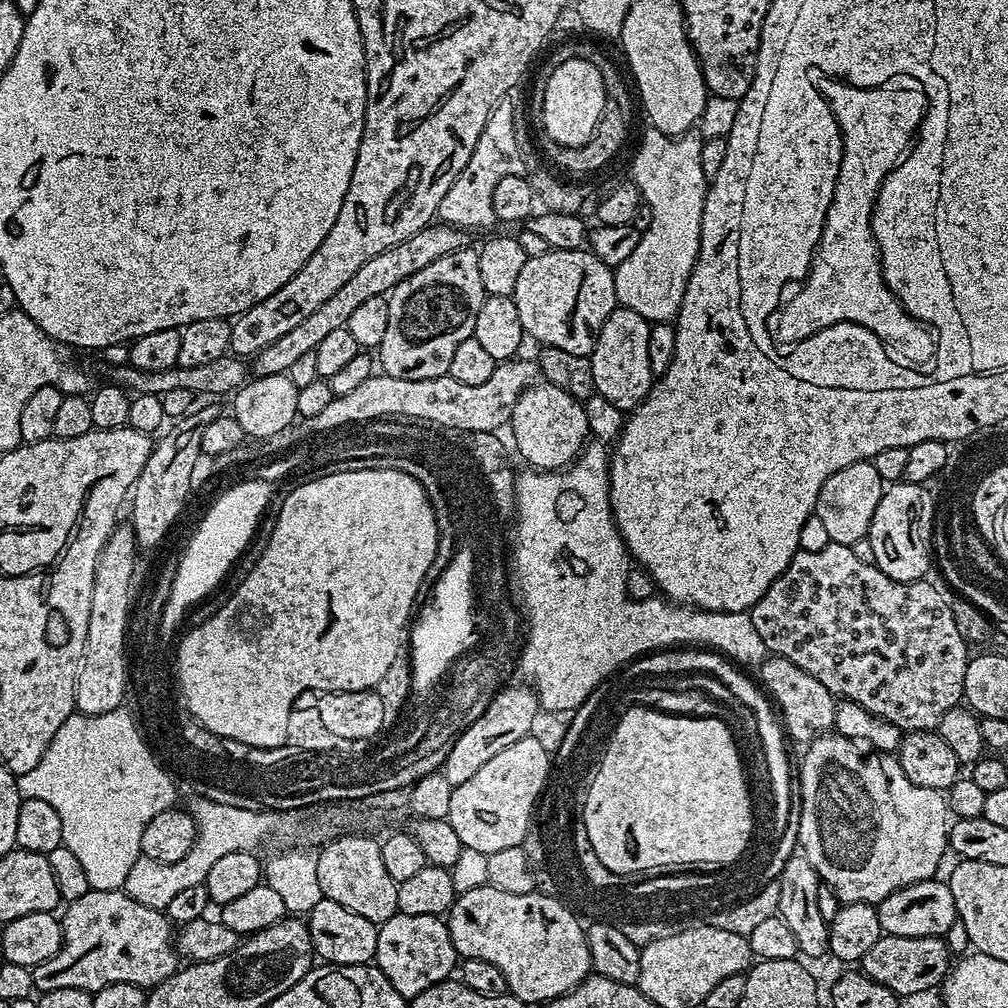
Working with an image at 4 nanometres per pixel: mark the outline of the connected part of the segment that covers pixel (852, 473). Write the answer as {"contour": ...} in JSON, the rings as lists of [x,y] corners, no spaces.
{"contour":[[[860,460],[857,464],[838,470],[838,474],[830,474],[818,494],[815,516],[822,518],[829,532],[832,543],[854,545],[867,537],[870,522],[874,518],[874,510],[878,510],[878,502],[882,502],[882,494],[886,481],[874,470],[872,463]]]}

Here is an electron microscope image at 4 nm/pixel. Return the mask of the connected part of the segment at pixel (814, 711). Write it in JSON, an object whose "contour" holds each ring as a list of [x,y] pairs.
{"contour":[[[769,655],[764,663],[759,665],[760,680],[768,687],[770,695],[776,699],[775,707],[782,717],[783,730],[789,737],[803,742],[811,742],[818,736],[825,735],[835,725],[837,697],[833,696],[814,674],[802,670],[781,656]]]}

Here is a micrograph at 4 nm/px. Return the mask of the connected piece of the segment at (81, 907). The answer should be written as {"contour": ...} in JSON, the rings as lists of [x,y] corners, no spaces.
{"contour":[[[89,890],[82,894],[82,898],[71,901],[63,909],[62,923],[64,937],[58,954],[32,969],[32,987],[37,993],[63,990],[69,986],[85,988],[94,993],[102,990],[102,986],[110,986],[114,982],[130,982],[145,990],[151,990],[176,973],[178,953],[172,921],[161,909],[142,906],[142,902],[134,902],[134,898],[130,898],[123,890]]]}

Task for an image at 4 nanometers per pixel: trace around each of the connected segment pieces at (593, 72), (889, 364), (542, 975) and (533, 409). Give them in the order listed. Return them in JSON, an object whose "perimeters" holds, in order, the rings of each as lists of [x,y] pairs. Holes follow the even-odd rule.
{"perimeters":[[[[582,58],[561,60],[559,66],[547,73],[548,81],[543,81],[545,97],[542,98],[538,119],[544,123],[547,139],[553,144],[561,144],[564,148],[577,148],[587,142],[598,126],[598,118],[602,118],[602,110],[608,95],[602,82],[602,74],[598,74],[598,66],[594,62],[586,62]]],[[[838,322],[834,326],[826,326],[826,330],[818,330],[818,334],[810,334],[802,342],[791,345],[782,357],[786,374],[798,378],[813,390],[831,390],[833,392],[853,392],[870,388],[886,388],[900,390],[900,370],[896,363],[886,358],[886,350],[882,342],[866,326],[858,326],[850,322]],[[868,368],[876,372],[876,380],[860,380],[860,376],[868,376]]],[[[489,883],[457,895],[446,913],[448,933],[454,942],[457,957],[464,960],[482,958],[482,962],[494,962],[494,966],[498,966],[506,978],[509,993],[526,1006],[542,1006],[547,1000],[574,990],[593,971],[588,934],[585,925],[580,925],[580,922],[581,917],[575,911],[539,890],[530,894],[506,894],[506,890],[498,890]]],[[[533,382],[529,388],[514,402],[510,421],[512,440],[525,460],[525,465],[541,472],[564,470],[571,465],[584,450],[589,439],[586,410],[583,403],[576,400],[566,390],[556,384]]]]}

